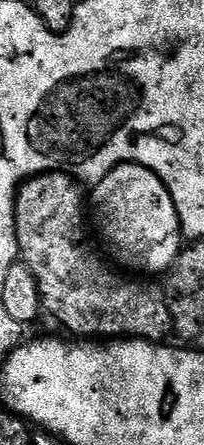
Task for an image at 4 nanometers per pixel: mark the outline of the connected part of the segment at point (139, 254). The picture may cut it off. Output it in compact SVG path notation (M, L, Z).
M121 163L103 181L99 181L92 188L91 211L97 214L97 227L101 230L101 239L105 242L107 250L113 254L114 264L122 263L133 271L142 271L142 276L157 277L164 276L172 268L177 256L183 250L183 232L179 213L175 209L175 201L171 201L171 193L167 185L151 169L147 169L138 163Z

